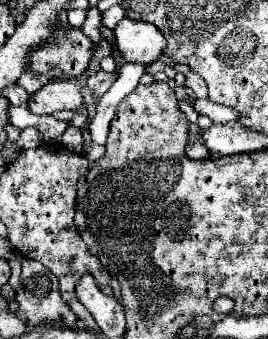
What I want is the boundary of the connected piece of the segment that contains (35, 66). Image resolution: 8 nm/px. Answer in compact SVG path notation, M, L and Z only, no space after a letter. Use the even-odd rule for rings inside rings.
M68 27L66 35L54 33L52 41L42 45L30 57L30 71L44 73L50 67L60 67L68 79L78 77L90 63L94 43L82 33L82 29Z

